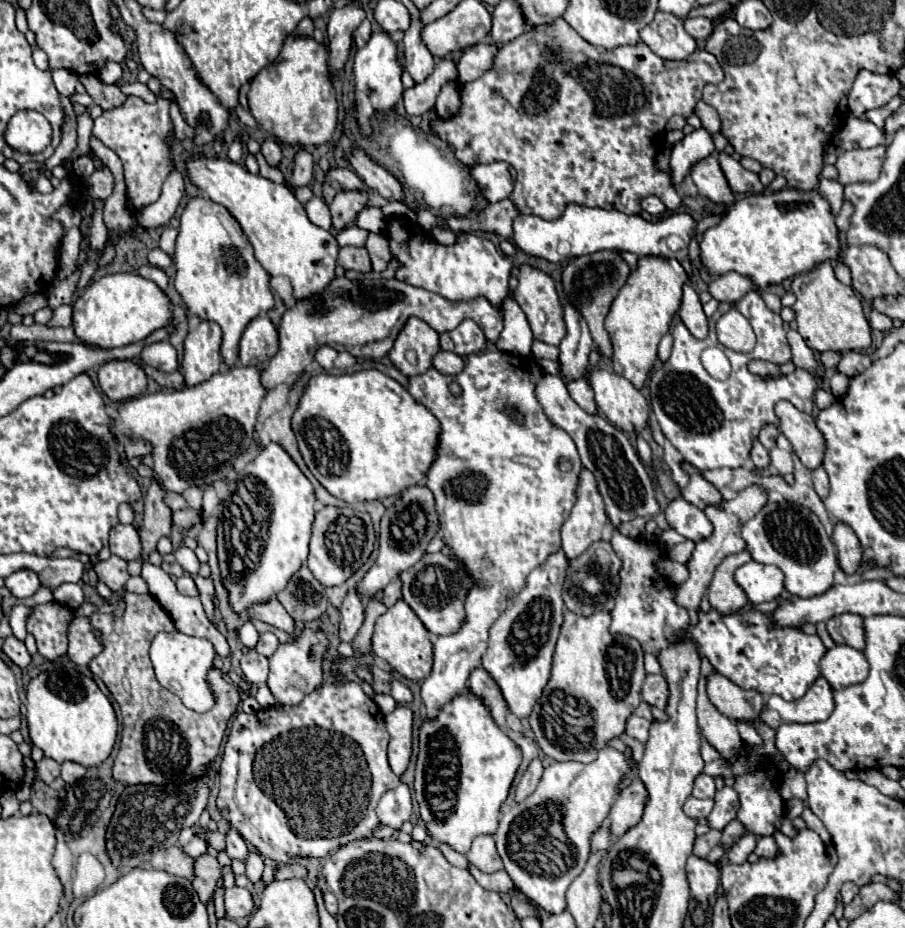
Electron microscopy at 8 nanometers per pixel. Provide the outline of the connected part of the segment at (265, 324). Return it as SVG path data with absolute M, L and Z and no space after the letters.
M266 316L254 318L238 344L238 362L242 366L266 364L278 352L278 332Z

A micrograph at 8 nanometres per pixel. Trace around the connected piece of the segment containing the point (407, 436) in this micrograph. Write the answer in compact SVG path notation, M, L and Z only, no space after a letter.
M360 370L360 372L354 372L354 374L342 374L342 376L334 376L334 374L318 374L318 376L312 376L308 380L308 384L304 386L304 392L300 396L300 402L298 402L296 412L292 414L292 430L296 432L298 448L300 448L300 454L302 454L304 462L306 462L308 470L314 474L314 478L324 488L328 488L328 492L332 496L336 496L338 500L344 500L344 502L368 502L368 500L380 500L380 498L396 496L402 490L406 490L408 486L414 486L414 484L420 484L422 482L422 478L428 472L432 460L436 458L436 438L438 438L440 424L438 424L438 420L422 404L414 402L412 396L408 394L408 390L402 388L396 380L392 380L390 376L382 374L380 370Z

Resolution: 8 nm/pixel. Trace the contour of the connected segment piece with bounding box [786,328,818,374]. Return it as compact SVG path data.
M788 328L786 336L788 336L790 350L792 350L792 362L796 364L796 368L802 368L802 370L808 370L808 372L814 374L816 368L818 368L818 362L814 358L814 352L806 346L804 338L800 336L800 332Z

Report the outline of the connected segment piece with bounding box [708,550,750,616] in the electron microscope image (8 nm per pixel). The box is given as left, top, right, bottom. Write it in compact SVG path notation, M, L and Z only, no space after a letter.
M740 552L740 554L732 554L726 556L722 560L722 564L716 568L712 584L708 588L708 600L710 606L720 612L720 614L732 614L742 610L748 604L748 598L744 594L744 590L734 582L734 570L742 564L746 564L750 560L748 552Z

